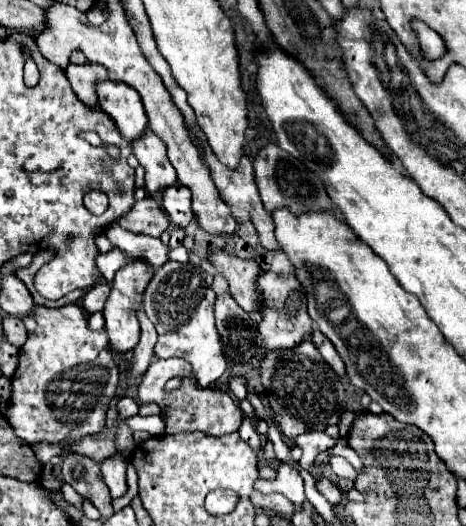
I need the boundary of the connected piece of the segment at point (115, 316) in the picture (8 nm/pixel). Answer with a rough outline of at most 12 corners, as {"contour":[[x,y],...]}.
{"contour":[[132,259],[116,271],[104,319],[110,349],[140,339],[138,307],[154,269]]}

